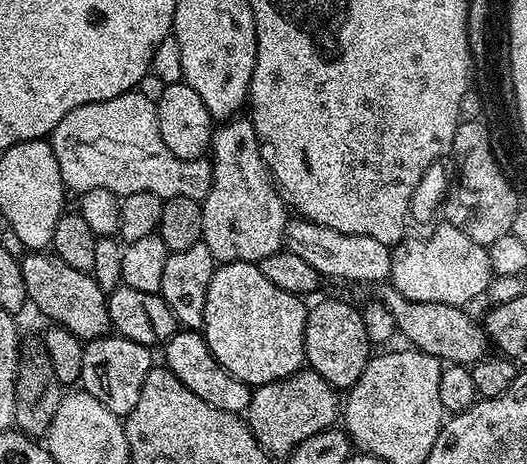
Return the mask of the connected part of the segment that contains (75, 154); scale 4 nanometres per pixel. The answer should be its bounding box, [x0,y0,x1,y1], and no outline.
[51,90,213,201]

